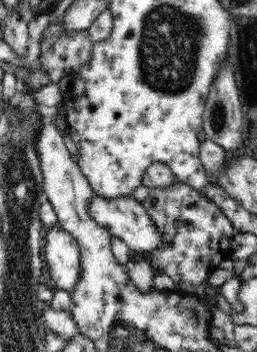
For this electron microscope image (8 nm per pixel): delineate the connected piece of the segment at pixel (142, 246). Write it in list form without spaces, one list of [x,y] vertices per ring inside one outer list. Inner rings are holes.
[[[95,196],[89,210],[92,219],[120,238],[132,253],[156,252],[164,246],[152,217],[133,197],[104,201]]]

